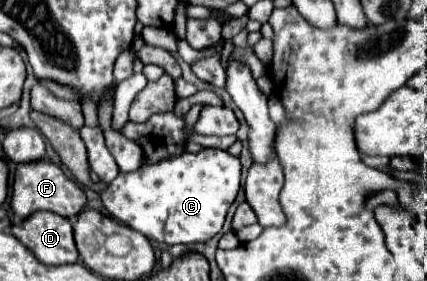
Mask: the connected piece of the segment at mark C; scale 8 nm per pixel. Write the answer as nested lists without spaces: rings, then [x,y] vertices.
[[[204,148],[196,154],[176,154],[134,172],[118,174],[102,192],[104,208],[122,224],[164,244],[206,242],[220,232],[230,204],[240,190],[240,160],[226,150]]]

